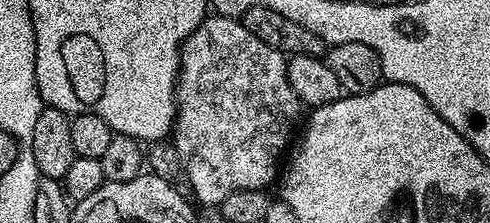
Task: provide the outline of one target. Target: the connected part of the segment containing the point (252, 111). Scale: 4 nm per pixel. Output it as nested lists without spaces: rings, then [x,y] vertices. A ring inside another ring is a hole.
[[[206,16],[205,20],[199,23],[199,27],[195,27],[195,31],[191,31],[191,35],[181,42],[181,66],[177,72],[177,91],[175,94],[177,99],[177,120],[173,123],[171,144],[177,150],[181,160],[181,172],[184,180],[186,182],[189,180],[190,190],[188,189],[188,192],[190,194],[193,192],[203,204],[217,207],[220,206],[223,199],[227,199],[227,195],[231,195],[231,191],[268,190],[272,181],[274,184],[275,174],[282,164],[281,152],[288,147],[289,136],[293,133],[293,124],[296,123],[297,116],[303,112],[301,101],[295,95],[295,91],[287,79],[288,66],[289,62],[286,54],[275,51],[275,47],[267,47],[267,43],[263,43],[263,39],[255,39],[255,35],[251,35],[251,31],[247,31],[245,24],[235,17]]]

